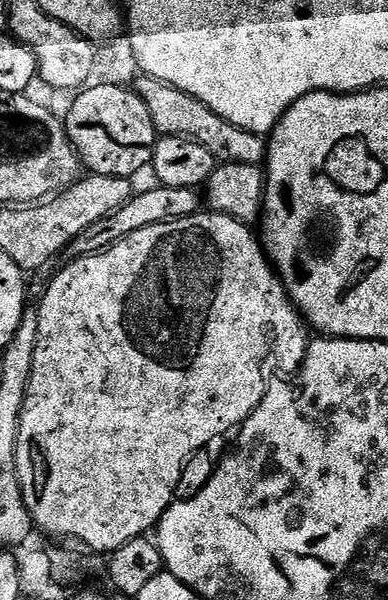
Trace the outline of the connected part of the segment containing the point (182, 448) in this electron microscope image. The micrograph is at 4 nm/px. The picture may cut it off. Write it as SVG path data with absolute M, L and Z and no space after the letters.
M198 212L190 218L139 228L123 240L109 246L99 254L72 259L53 278L37 306L39 328L35 344L35 364L21 409L21 423L17 433L17 479L25 506L38 531L58 534L61 538L78 538L82 547L93 552L112 552L131 540L148 535L160 522L167 508L177 498L177 485L181 469L192 454L212 447L216 438L228 430L236 431L247 421L251 412L263 400L267 377L265 366L277 362L282 375L293 376L301 369L305 349L311 341L307 323L285 292L285 285L265 257L258 235L246 223L226 214Z

